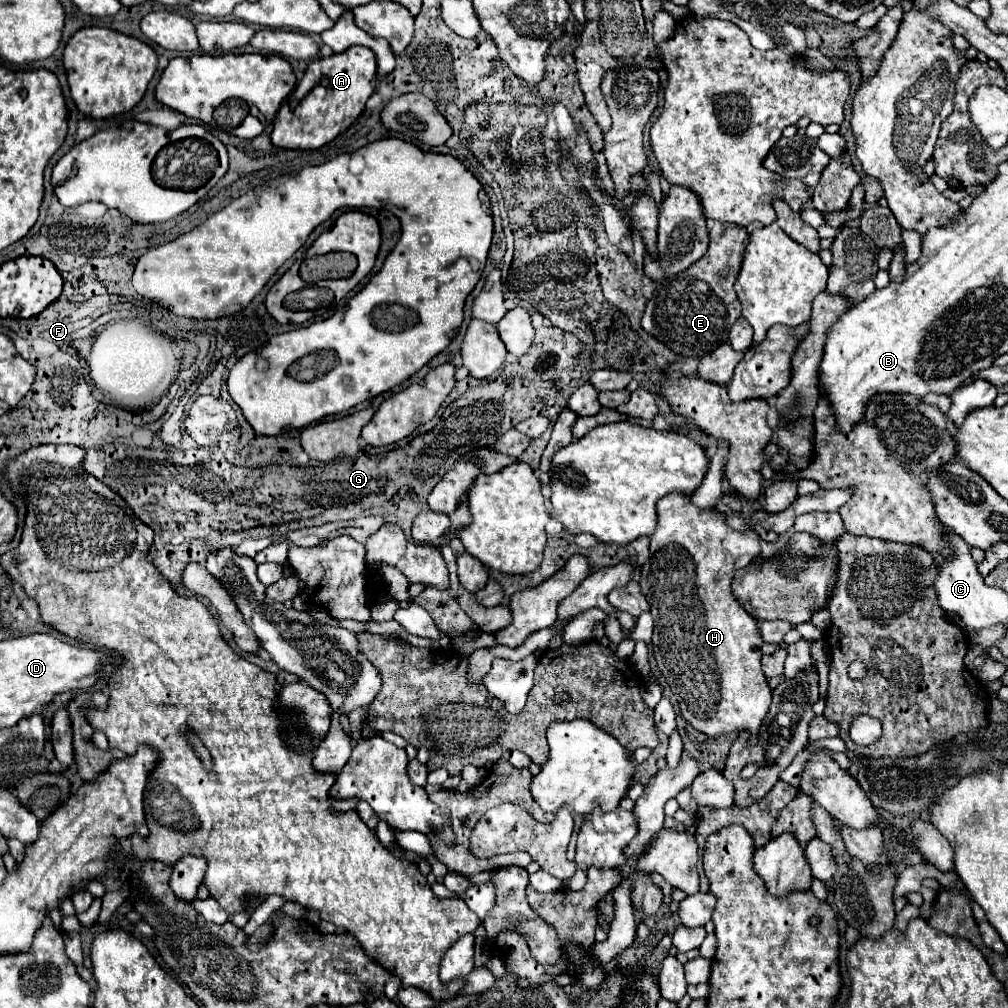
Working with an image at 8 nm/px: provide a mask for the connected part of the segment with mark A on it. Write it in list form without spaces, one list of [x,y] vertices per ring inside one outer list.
[[[351,46],[341,54],[313,60],[303,80],[277,112],[271,134],[273,144],[291,150],[317,150],[335,140],[365,110],[365,102],[375,92],[375,70],[375,54],[365,46]]]

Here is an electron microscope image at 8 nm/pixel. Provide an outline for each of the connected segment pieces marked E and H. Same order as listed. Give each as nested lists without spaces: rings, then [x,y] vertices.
[[[707,222],[709,248],[685,272],[663,280],[647,300],[641,328],[683,358],[703,358],[717,346],[725,344],[731,326],[741,316],[741,304],[733,290],[745,254],[749,234],[739,226],[723,226],[723,222]]]
[[[669,494],[657,504],[659,524],[651,536],[651,556],[641,566],[639,586],[649,602],[655,620],[653,656],[657,668],[673,694],[683,720],[695,730],[717,738],[731,732],[749,732],[749,746],[757,742],[759,728],[771,706],[771,688],[761,670],[761,632],[731,592],[731,580],[739,568],[745,568],[763,552],[761,538],[755,530],[737,532],[725,524],[717,510],[701,510],[691,504],[689,494]]]

